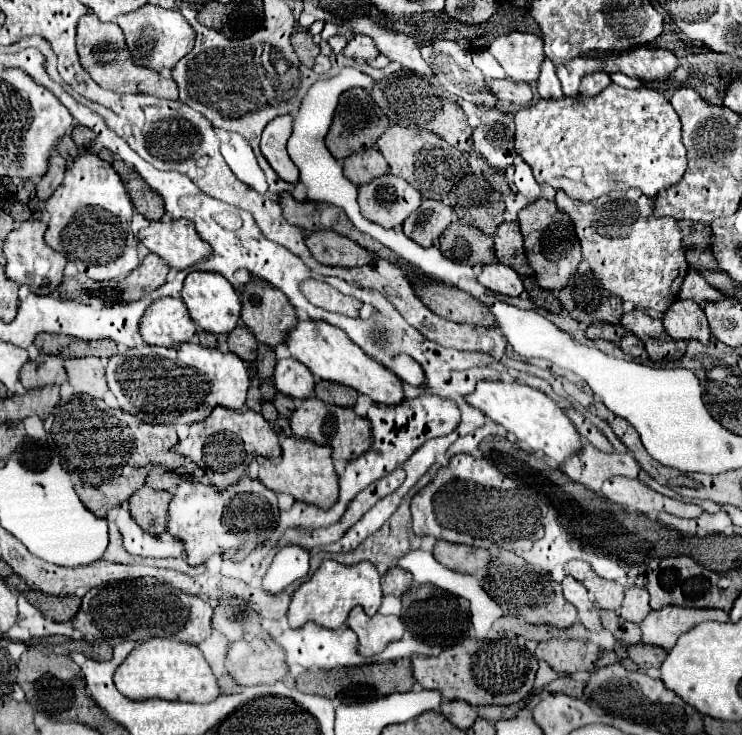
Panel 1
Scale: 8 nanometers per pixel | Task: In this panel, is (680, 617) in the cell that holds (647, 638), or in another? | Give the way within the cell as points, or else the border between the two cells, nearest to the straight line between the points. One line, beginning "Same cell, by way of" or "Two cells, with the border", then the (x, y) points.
Same cell, by way of (666, 628)

